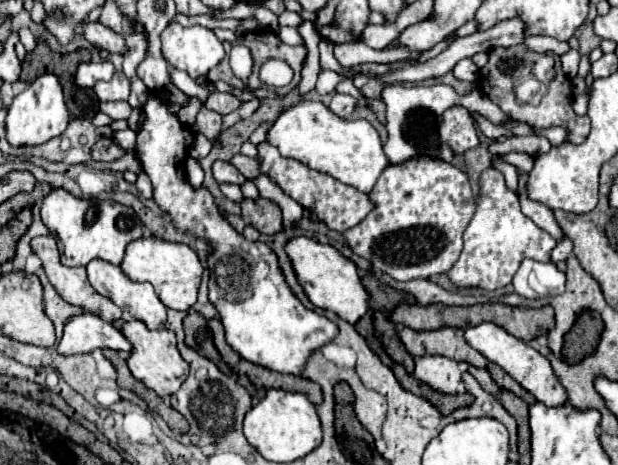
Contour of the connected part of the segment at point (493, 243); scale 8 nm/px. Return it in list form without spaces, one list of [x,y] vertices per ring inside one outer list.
[[[488,168],[480,174],[480,194],[476,198],[476,212],[464,230],[464,250],[454,266],[446,272],[448,280],[458,288],[496,290],[512,282],[524,258],[536,262],[550,262],[550,252],[556,240],[538,228],[520,212],[518,196],[508,190],[502,172]]]

